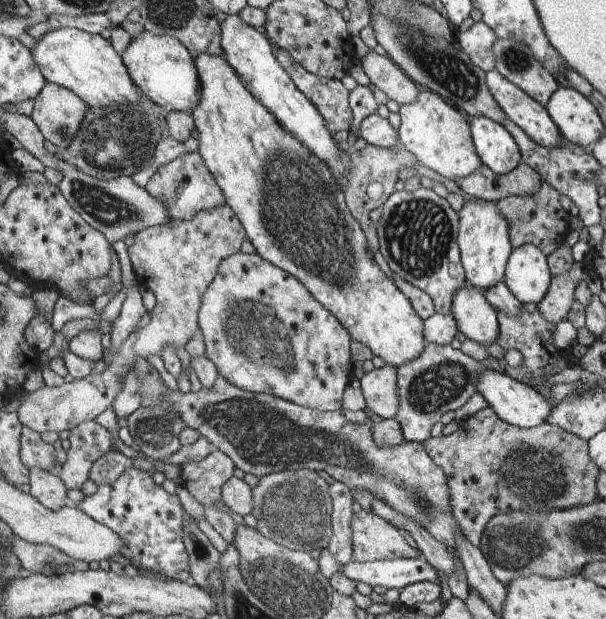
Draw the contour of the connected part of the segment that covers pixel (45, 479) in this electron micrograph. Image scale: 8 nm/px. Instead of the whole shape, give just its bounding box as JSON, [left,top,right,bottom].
[29,468,69,512]

